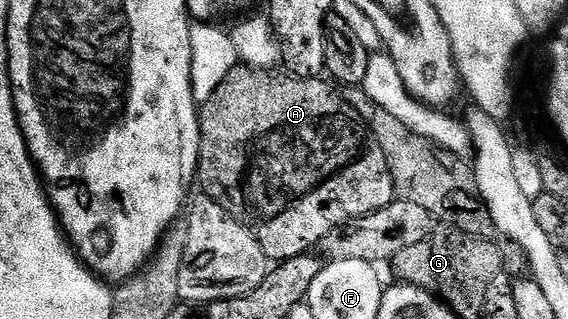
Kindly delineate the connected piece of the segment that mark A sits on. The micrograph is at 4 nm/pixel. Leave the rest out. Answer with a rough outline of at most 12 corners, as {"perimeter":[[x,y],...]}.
{"perimeter":[[239,65],[200,187],[267,260],[395,202],[325,78]]}

